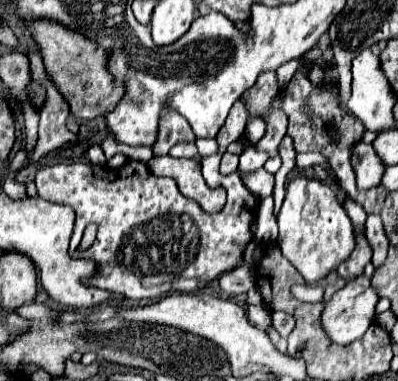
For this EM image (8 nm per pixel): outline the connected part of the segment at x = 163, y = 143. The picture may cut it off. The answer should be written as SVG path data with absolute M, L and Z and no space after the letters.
M163 113L161 125L159 125L159 139L153 145L155 155L167 155L169 147L175 143L195 143L193 129L189 127L187 119L183 119L179 113Z

